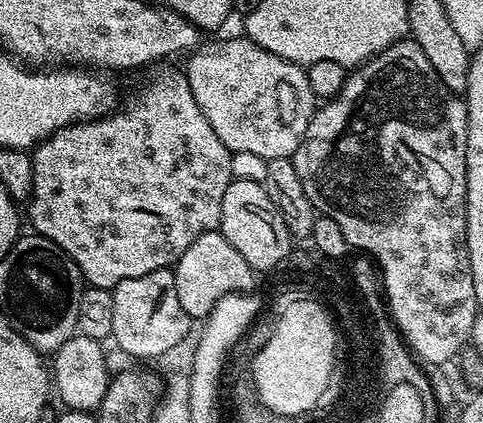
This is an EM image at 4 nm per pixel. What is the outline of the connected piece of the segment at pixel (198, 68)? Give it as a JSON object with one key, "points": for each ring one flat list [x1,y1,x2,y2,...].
{"points":[[223,39,220,43,200,46,190,56,185,66,185,74,189,81,189,89,201,105,201,113,209,125,213,125,213,133,221,137,221,141,236,156,256,155,260,161,269,159,291,159,297,145,305,137,305,129,309,129,309,121,317,110,317,100,313,89,309,89,309,77,306,70,298,63,290,63,277,53,269,53,253,40]]}

